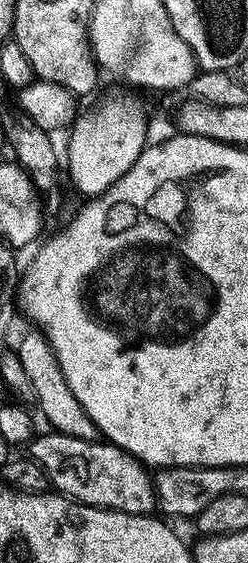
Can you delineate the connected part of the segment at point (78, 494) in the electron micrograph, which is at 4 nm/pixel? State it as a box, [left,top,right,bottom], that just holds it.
[29,432,156,515]

